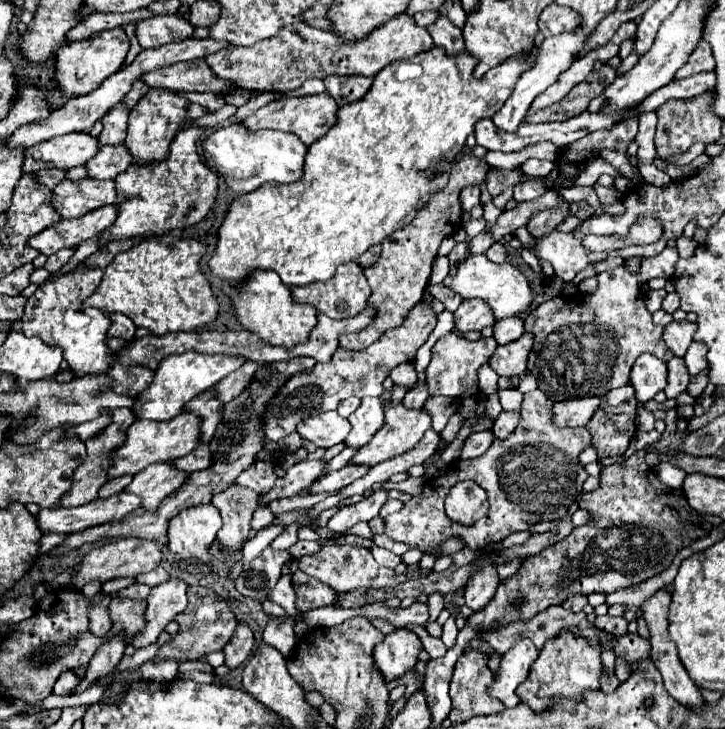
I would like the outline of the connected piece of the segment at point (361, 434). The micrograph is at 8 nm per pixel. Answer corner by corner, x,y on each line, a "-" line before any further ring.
364,397
360,407
348,419
352,423
352,431
346,437
346,445
362,447
366,445
374,433
384,425
384,399
382,397

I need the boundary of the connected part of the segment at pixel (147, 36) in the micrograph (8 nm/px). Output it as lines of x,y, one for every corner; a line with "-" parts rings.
174,13
174,15
156,15
144,19
136,25
136,37
142,49
160,47
172,41
184,41
194,31
194,25
188,17

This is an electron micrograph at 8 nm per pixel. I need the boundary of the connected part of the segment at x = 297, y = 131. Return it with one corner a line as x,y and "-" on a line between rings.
328,93
306,95
306,97
282,97
278,101
268,103
262,109
258,109
254,115
246,117
238,125
246,127
250,131
258,131
258,129
278,129
278,131
294,133
294,135
300,137
302,143
310,145
316,139
320,139
324,133
328,133
328,129
336,123
336,111
338,111
338,105
332,101
332,97

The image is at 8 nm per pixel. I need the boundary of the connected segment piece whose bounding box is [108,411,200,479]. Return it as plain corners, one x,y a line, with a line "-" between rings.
182,411
170,421
146,421
146,419
136,419
130,429
126,429
126,445
120,445
110,453
110,477
120,477
120,475
136,475
138,471
146,469
148,465
154,463
170,463
176,461
178,457
184,457
190,453
196,445
200,443
200,419
194,417
192,413

